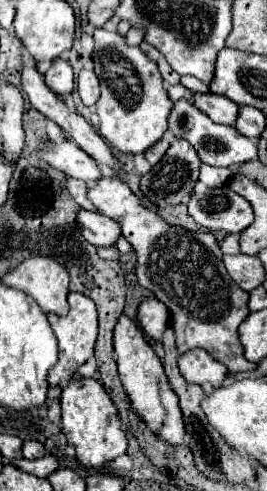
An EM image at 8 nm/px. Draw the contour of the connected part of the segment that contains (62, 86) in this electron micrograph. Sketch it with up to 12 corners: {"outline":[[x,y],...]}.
{"outline":[[65,57],[51,63],[45,73],[57,95],[73,91],[73,69]]}

